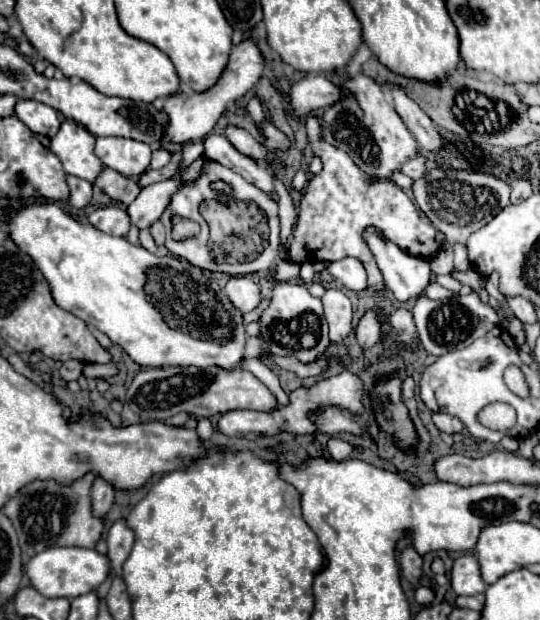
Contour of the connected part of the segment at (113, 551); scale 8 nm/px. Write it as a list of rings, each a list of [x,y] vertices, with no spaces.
[[[118,519],[106,537],[108,543],[108,559],[112,565],[112,571],[116,575],[120,575],[124,559],[128,559],[128,551],[132,551],[132,543],[134,543],[134,531],[126,525],[124,519]]]

